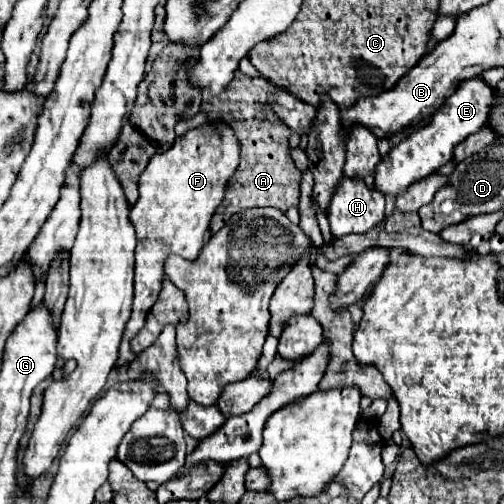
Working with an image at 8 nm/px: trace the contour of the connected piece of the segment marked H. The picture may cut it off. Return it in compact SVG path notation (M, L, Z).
M343 177L337 187L331 207L329 223L333 237L343 237L351 233L367 233L385 217L385 205L381 203L381 193L365 187L361 179Z

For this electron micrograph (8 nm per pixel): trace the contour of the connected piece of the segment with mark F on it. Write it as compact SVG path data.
M221 121L215 125L201 125L187 131L175 145L151 157L149 165L139 177L139 201L131 209L129 219L137 231L135 249L135 299L133 313L125 327L119 359L115 369L127 367L137 355L131 351L129 341L145 325L145 317L157 301L163 287L163 265L169 255L179 255L187 261L197 259L205 245L205 233L213 211L219 207L225 187L239 165L239 143L235 133Z

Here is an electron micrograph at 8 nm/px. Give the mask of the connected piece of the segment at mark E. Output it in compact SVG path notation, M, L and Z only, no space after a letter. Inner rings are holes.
M481 77L465 79L457 87L457 91L449 99L445 99L441 109L431 117L429 125L411 133L405 141L395 145L385 159L381 159L381 163L377 165L375 189L379 189L381 193L399 195L411 183L435 173L439 167L443 167L453 157L453 149L461 141L465 141L469 135L477 133L487 123L493 103L495 103L495 93Z

